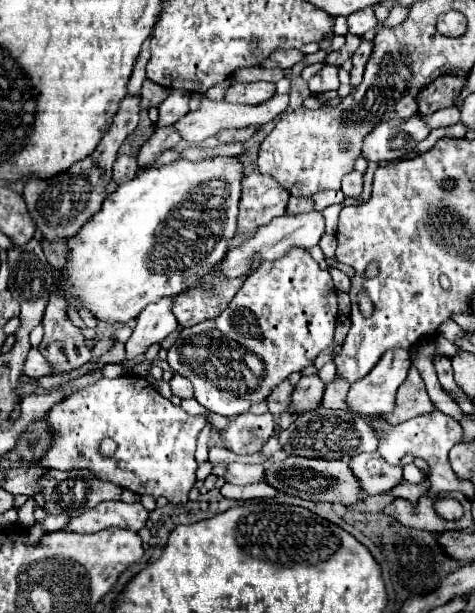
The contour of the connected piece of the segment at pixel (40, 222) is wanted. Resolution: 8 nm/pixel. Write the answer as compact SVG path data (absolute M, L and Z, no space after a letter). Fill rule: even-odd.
M127 95L121 101L121 109L115 115L115 123L109 127L109 131L105 133L105 137L101 139L99 147L85 157L83 161L75 163L69 171L53 177L53 179L29 179L29 183L25 185L25 201L27 201L27 209L29 215L33 217L39 233L47 239L69 239L73 237L79 227L83 227L83 223L87 223L99 209L103 199L107 197L107 183L111 181L111 171L113 171L113 163L117 159L117 151L121 147L121 143L125 141L125 137L137 127L139 123L139 95Z

